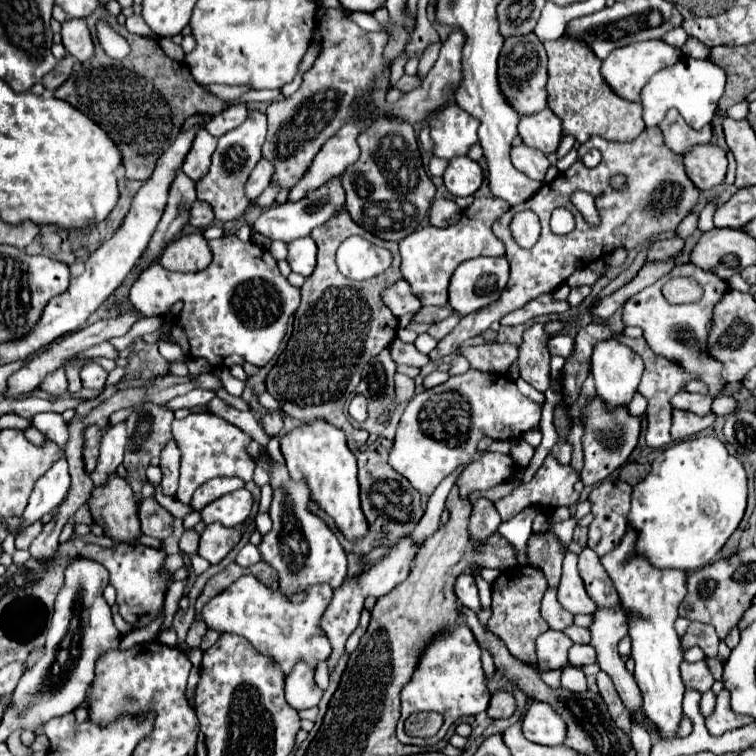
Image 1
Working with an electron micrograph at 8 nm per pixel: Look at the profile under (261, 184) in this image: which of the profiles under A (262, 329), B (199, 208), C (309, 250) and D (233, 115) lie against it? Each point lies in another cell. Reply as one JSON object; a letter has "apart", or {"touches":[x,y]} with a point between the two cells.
{"A":"apart","B":"apart","C":"apart","D":"apart"}

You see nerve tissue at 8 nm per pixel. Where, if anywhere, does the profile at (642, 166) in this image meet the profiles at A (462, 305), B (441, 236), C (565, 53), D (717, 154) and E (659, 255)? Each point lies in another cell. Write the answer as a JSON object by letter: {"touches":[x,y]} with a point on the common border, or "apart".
{"A":{"touches":[501,292]},"B":{"touches":[495,235]},"C":{"touches":[614,141]},"D":{"touches":[687,174]},"E":{"touches":[659,238]}}

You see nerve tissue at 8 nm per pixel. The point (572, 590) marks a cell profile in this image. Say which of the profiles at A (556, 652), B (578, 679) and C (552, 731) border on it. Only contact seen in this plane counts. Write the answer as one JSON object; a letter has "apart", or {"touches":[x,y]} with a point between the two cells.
{"A":"apart","B":"apart","C":"apart"}

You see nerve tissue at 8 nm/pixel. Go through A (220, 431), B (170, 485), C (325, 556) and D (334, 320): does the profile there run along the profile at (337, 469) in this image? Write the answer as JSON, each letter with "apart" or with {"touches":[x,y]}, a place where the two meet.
{"A":"apart","B":"apart","C":{"touches":[298,480]},"D":{"touches":[334,426]}}

